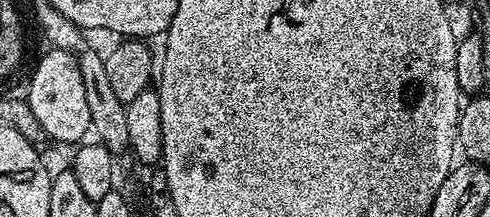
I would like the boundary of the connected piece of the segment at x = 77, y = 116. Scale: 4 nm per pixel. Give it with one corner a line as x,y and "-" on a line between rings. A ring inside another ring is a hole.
54,48
48,51
31,74
31,87
28,88
27,94
25,93
25,101
29,104
33,116
37,116
41,128
45,128
47,137
52,143
82,143
91,130
91,121
89,103
85,101
85,80
81,80
76,55

